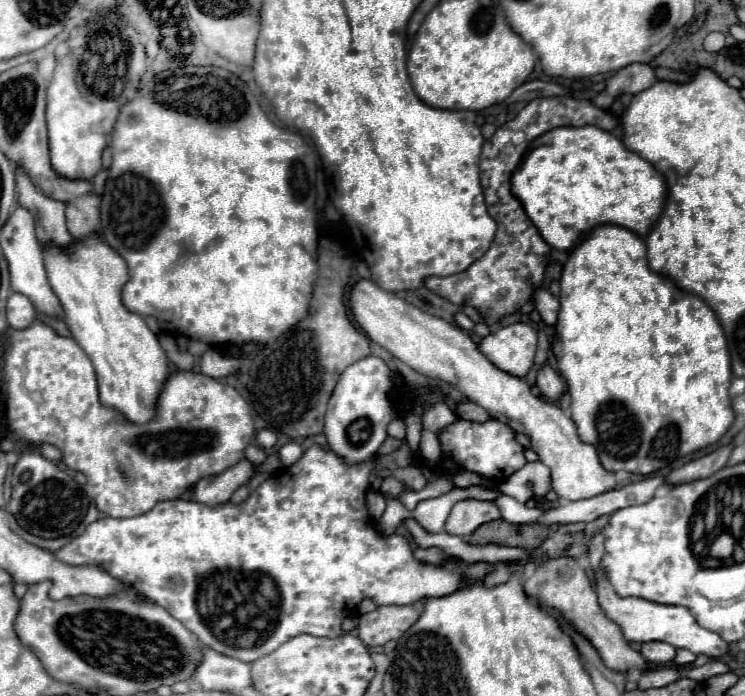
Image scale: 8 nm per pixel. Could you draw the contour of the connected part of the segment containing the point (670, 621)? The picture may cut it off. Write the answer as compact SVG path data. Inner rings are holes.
M597 533L591 539L591 553L589 553L589 565L595 571L595 591L597 591L599 605L603 609L603 613L621 627L621 631L623 631L627 641L635 641L635 643L663 641L663 643L669 643L669 645L673 645L677 649L679 647L681 649L689 649L695 655L707 655L707 657L721 657L721 655L727 653L727 643L717 633L703 629L693 619L693 615L689 613L687 607L661 605L661 603L651 603L647 599L637 599L637 597L625 597L625 599L619 597L613 591L605 571L601 569L601 557L603 557L603 535Z

